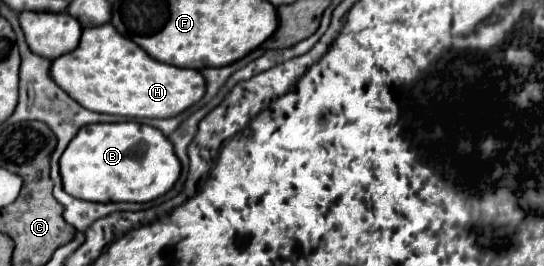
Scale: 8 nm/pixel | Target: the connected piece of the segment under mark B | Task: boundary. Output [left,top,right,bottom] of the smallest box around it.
[60,122,180,202]

